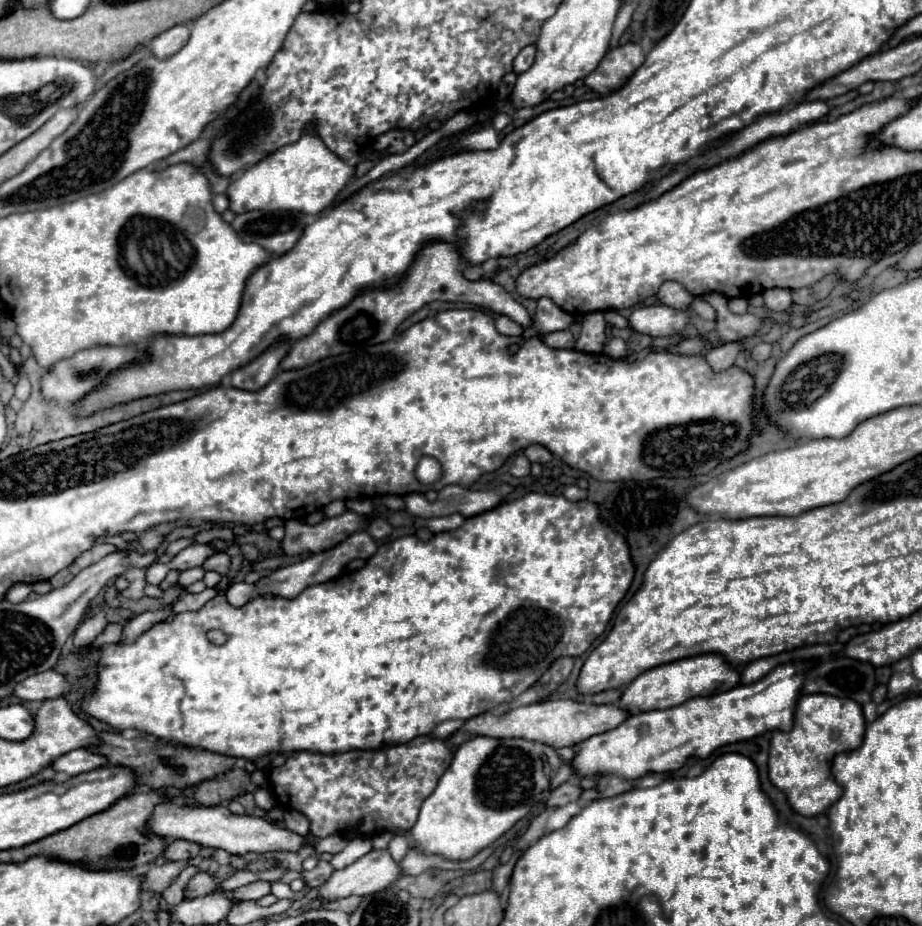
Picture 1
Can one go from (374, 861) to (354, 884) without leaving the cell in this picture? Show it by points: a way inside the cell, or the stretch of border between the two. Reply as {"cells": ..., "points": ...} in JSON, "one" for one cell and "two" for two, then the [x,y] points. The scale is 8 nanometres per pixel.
{"cells":"one","points":[[365,874]]}

